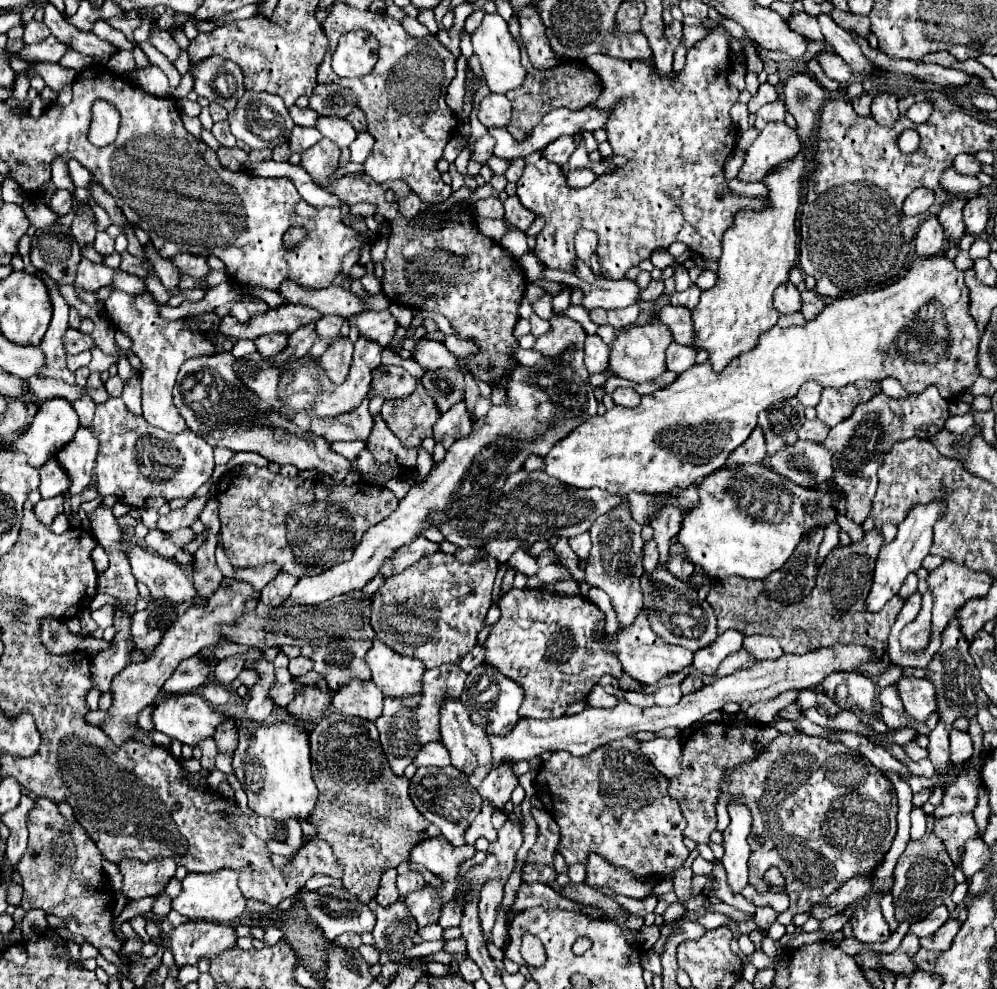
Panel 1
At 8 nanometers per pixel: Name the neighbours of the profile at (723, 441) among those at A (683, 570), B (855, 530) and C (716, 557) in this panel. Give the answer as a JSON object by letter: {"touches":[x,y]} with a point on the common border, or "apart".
{"A":"apart","B":"apart","C":{"touches":[712,473]}}

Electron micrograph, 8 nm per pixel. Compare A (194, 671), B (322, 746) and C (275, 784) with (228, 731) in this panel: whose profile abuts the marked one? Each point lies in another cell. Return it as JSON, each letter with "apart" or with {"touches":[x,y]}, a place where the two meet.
{"A":"apart","B":"apart","C":{"touches":[238,737]}}

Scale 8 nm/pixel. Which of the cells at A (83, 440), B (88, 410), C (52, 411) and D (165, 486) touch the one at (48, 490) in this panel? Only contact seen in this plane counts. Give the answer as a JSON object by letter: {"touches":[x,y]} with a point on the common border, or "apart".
{"A":{"touches":[63,471]},"B":"apart","C":{"touches":[47,461]},"D":"apart"}

